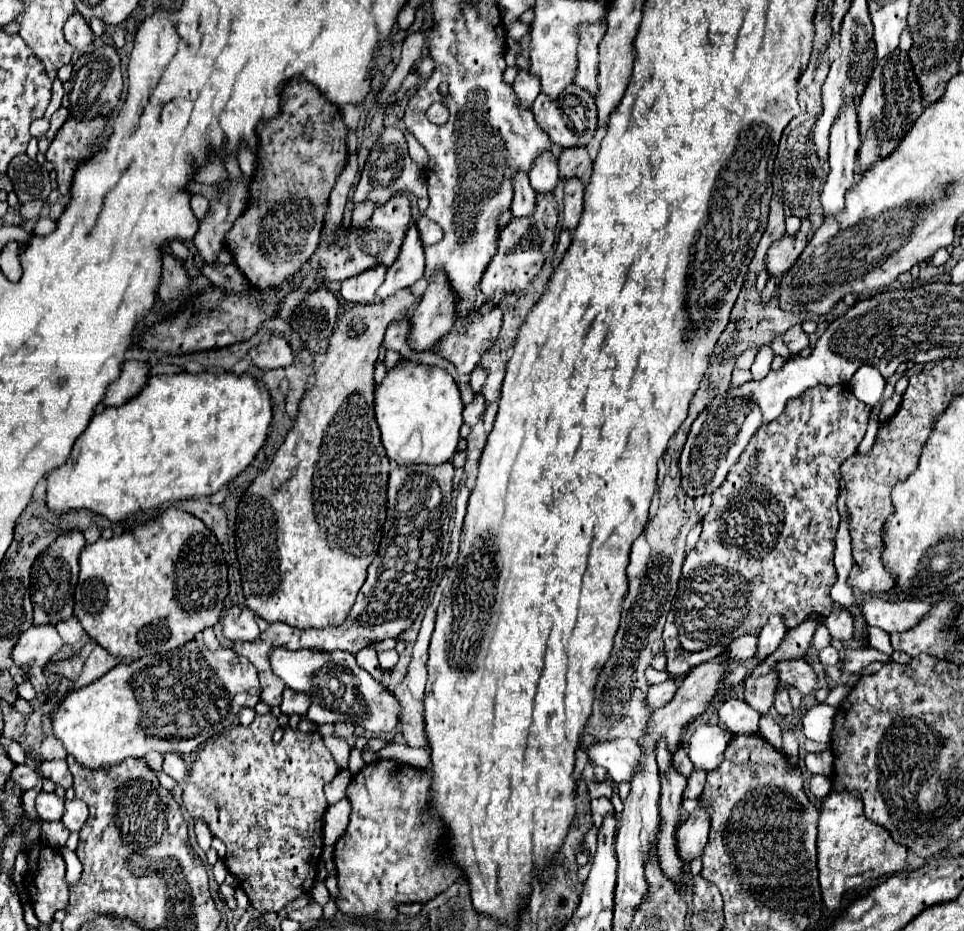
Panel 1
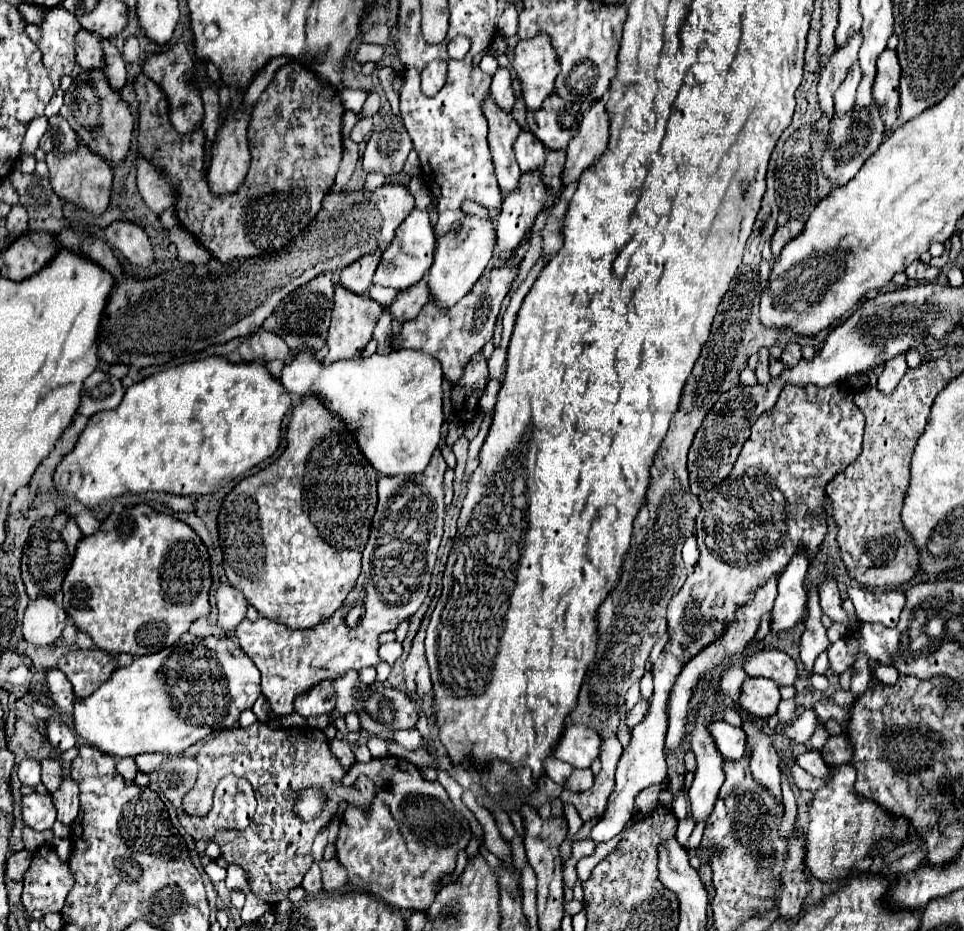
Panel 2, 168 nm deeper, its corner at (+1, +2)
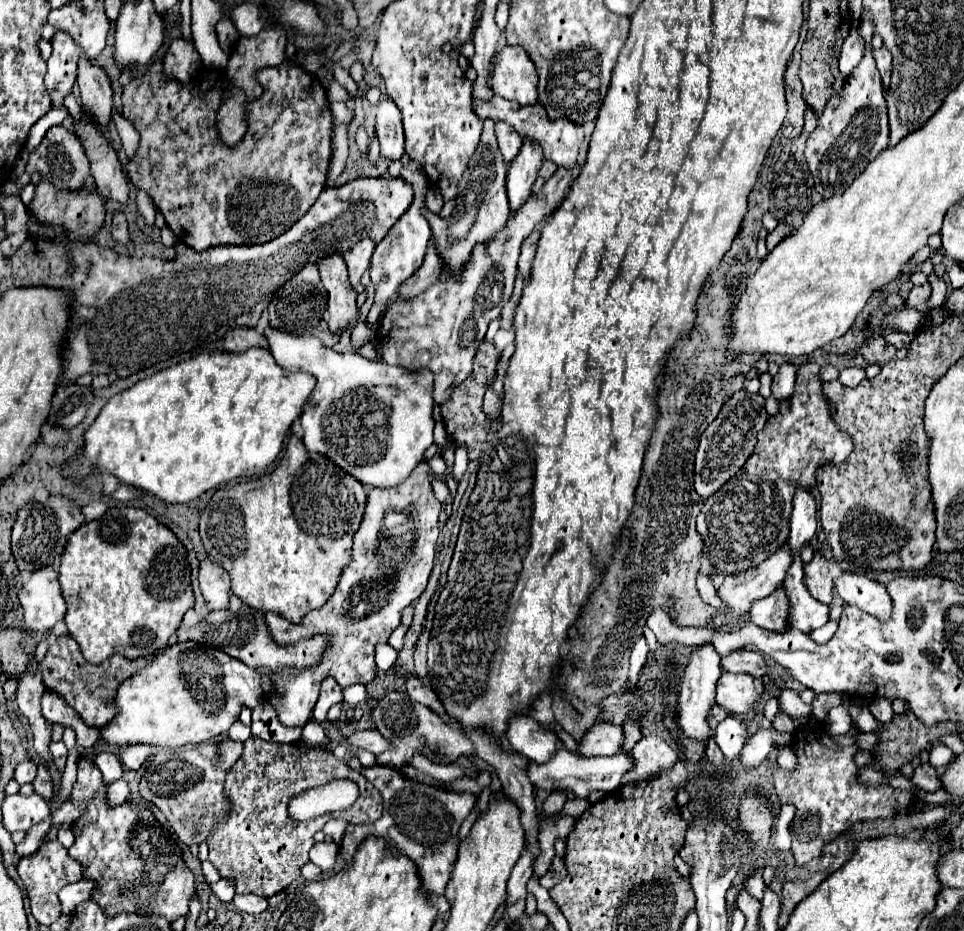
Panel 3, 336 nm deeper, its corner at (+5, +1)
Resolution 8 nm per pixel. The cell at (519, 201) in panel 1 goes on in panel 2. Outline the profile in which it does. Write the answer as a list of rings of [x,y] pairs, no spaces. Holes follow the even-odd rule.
[[[493,99],[485,101],[483,111],[489,121],[489,147],[493,153],[499,187],[503,193],[513,193],[517,191],[521,179],[521,171],[513,155],[513,141],[521,133],[521,127],[513,115],[501,111]]]

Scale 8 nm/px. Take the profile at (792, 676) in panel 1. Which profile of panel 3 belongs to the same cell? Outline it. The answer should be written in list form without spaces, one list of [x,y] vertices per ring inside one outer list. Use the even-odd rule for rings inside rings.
[[[733,650],[731,654],[721,656],[721,668],[749,676],[765,676],[769,672],[763,656],[751,650]]]

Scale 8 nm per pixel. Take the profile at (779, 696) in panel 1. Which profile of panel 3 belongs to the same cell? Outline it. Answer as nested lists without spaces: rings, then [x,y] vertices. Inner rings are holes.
[[[723,672],[721,678],[717,680],[715,702],[733,714],[745,714],[759,704],[761,694],[763,694],[761,678]]]

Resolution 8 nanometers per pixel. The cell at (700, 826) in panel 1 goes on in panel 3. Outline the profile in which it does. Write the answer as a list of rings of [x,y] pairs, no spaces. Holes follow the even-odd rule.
[[[703,644],[691,652],[691,658],[685,666],[681,686],[679,686],[679,724],[683,734],[687,734],[693,740],[701,740],[701,742],[709,740],[707,716],[715,704],[715,688],[717,688],[719,676],[721,676],[719,654],[715,652],[713,644]]]

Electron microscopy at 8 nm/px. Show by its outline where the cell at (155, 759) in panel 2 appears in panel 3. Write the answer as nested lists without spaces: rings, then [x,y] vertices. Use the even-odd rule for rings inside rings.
[[[131,744],[119,748],[119,758],[129,770],[137,770],[149,758],[149,754],[151,754],[149,744]]]

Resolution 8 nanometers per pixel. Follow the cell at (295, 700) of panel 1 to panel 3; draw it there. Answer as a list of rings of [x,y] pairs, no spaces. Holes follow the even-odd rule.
[[[325,678],[323,684],[321,684],[319,700],[317,700],[315,708],[313,708],[313,718],[317,722],[323,722],[325,716],[327,716],[327,712],[329,712],[329,708],[333,704],[339,704],[339,702],[343,702],[343,690],[341,690],[341,686],[333,678]]]

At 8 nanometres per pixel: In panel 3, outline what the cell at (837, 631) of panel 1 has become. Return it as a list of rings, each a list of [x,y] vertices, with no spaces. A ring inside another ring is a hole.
[[[815,552],[813,560],[803,568],[805,568],[805,586],[809,588],[811,596],[823,604],[831,604],[833,578],[841,574],[841,568],[835,566],[831,560],[823,558],[819,552]]]

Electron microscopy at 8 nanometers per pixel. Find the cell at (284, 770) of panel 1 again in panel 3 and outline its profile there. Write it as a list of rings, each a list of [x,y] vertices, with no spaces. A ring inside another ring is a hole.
[[[249,738],[245,742],[241,760],[227,772],[225,798],[231,802],[231,812],[207,838],[209,862],[217,868],[221,878],[235,882],[235,894],[257,894],[265,898],[285,890],[301,876],[301,866],[309,862],[309,850],[315,844],[313,834],[321,830],[329,818],[369,824],[381,818],[383,812],[379,790],[343,760],[337,760],[333,752],[317,748],[303,754],[301,744],[275,744],[261,738]],[[341,778],[353,780],[359,786],[359,798],[351,806],[351,813],[329,812],[309,822],[289,818],[287,806],[293,796]]]

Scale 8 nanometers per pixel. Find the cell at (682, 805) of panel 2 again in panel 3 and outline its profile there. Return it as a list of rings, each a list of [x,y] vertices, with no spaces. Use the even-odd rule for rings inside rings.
[[[657,734],[643,736],[631,754],[637,758],[637,764],[633,772],[625,775],[621,786],[640,782],[641,776],[655,776],[661,768],[671,768],[671,764],[679,760],[677,752]]]

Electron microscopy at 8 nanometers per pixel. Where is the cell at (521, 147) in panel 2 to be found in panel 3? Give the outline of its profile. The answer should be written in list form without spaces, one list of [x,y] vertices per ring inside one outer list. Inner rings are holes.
[[[505,122],[495,124],[495,136],[497,136],[497,144],[499,144],[501,154],[503,154],[505,162],[509,164],[513,160],[513,156],[517,154],[517,150],[521,150],[521,136],[513,126],[509,126]]]

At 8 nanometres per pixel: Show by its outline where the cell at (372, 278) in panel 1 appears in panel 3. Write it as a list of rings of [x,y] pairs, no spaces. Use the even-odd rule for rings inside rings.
[[[363,238],[363,240],[359,240],[353,248],[349,248],[343,254],[345,256],[345,262],[347,262],[347,268],[349,268],[349,282],[351,282],[351,286],[355,286],[355,288],[359,286],[359,278],[369,268],[373,250],[375,250],[373,240]]]

